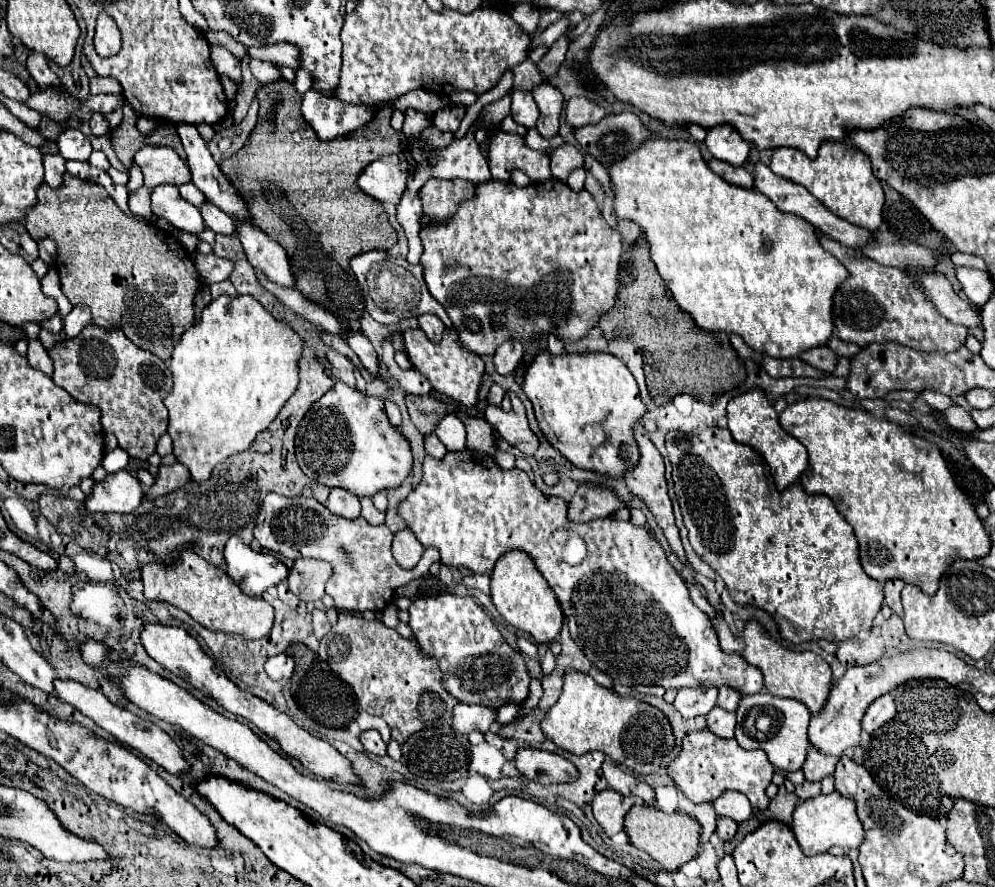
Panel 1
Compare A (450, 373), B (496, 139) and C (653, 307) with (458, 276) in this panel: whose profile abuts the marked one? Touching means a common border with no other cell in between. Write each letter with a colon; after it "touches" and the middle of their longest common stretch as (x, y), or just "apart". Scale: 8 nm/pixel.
A: touches (458, 333)
B: touches (541, 181)
C: touches (617, 287)

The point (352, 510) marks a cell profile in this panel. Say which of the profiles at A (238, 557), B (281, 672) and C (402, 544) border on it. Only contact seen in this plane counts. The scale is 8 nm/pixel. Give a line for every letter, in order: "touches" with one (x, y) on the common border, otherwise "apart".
A: apart
B: apart
C: apart

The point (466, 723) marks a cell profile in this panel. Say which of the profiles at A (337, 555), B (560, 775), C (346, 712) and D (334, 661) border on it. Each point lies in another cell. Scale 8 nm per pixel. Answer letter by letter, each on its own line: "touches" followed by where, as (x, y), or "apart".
A: apart
B: apart
C: apart
D: touches (452, 712)

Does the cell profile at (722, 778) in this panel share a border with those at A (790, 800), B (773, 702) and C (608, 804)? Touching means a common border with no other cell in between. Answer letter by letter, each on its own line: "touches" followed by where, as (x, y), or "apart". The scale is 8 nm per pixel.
A: touches (765, 808)
B: touches (755, 748)
C: apart

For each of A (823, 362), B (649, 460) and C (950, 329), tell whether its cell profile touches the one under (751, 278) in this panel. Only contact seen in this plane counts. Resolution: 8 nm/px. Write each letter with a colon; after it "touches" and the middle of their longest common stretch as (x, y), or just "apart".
A: touches (812, 348)
B: apart
C: touches (841, 283)

